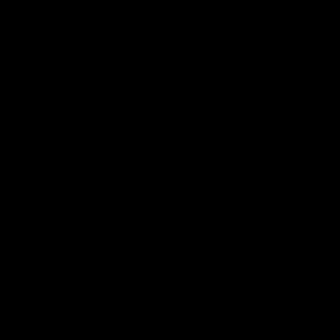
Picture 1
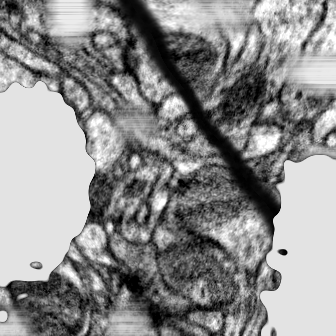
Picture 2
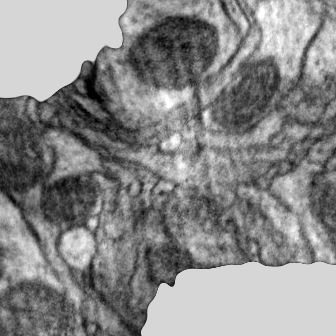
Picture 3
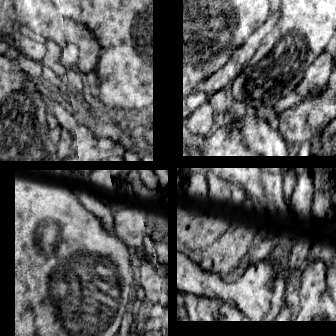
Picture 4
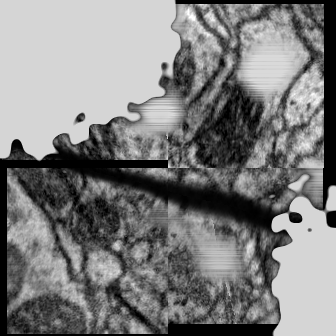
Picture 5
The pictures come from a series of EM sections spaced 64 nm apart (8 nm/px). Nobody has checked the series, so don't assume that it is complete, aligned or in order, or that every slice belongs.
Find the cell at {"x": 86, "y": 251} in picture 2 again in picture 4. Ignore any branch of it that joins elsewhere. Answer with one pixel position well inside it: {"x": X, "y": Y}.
{"x": 131, "y": 226}

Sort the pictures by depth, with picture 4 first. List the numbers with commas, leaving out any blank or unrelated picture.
4, 5, 3, 2

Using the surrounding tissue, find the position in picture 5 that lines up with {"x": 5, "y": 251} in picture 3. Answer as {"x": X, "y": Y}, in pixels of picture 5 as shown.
{"x": 25, "y": 267}

